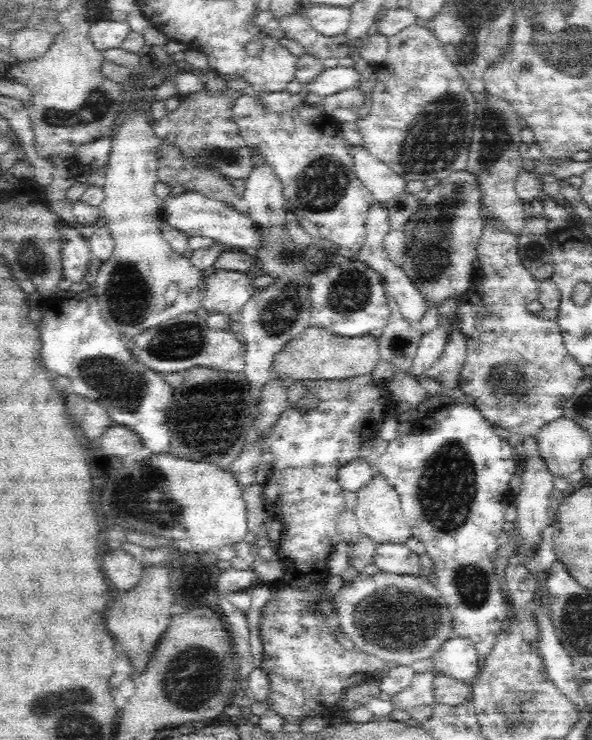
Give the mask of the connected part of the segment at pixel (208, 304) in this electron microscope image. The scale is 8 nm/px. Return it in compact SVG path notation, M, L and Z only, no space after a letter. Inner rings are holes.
M216 269L205 280L201 307L209 315L240 313L256 290L252 285L252 275Z

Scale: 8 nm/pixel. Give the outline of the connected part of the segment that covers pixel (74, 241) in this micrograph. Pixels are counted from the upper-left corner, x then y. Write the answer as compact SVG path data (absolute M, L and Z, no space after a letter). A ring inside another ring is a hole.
M64 226L62 230L61 265L63 268L63 278L68 278L72 282L83 280L87 271L87 264L91 259L90 249L86 235L80 230Z

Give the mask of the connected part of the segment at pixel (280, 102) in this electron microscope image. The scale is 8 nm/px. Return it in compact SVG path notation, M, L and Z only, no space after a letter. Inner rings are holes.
M251 86L238 92L228 89L222 92L206 92L203 89L201 92L184 96L175 112L165 115L161 120L153 120L154 135L159 140L164 139L172 145L178 145L183 158L197 162L202 165L202 168L220 172L229 179L247 180L254 168L254 163L245 145L245 140L240 137L238 126L233 120L233 107L240 96L260 98L266 111L277 114L297 108L303 102L300 94L290 94L287 90L257 94L254 89L251 89Z

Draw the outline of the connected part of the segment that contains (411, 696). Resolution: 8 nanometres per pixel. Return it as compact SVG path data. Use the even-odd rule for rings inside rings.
M434 671L425 673L416 672L412 677L411 683L391 698L393 708L409 712L412 708L418 708L418 706L433 705L435 703L433 691L435 676L436 673Z

